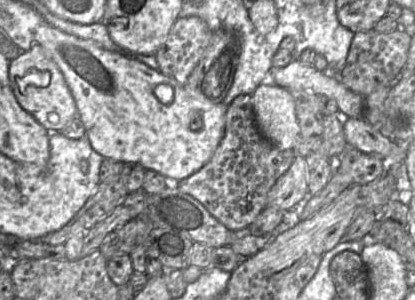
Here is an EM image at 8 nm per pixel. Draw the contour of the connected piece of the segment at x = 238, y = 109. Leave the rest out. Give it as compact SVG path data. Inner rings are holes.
M250 94L237 96L226 111L224 136L211 159L197 172L176 182L178 189L198 200L207 211L230 231L249 227L267 207L270 189L291 166L297 156L296 149L280 150L259 131L254 117Z

